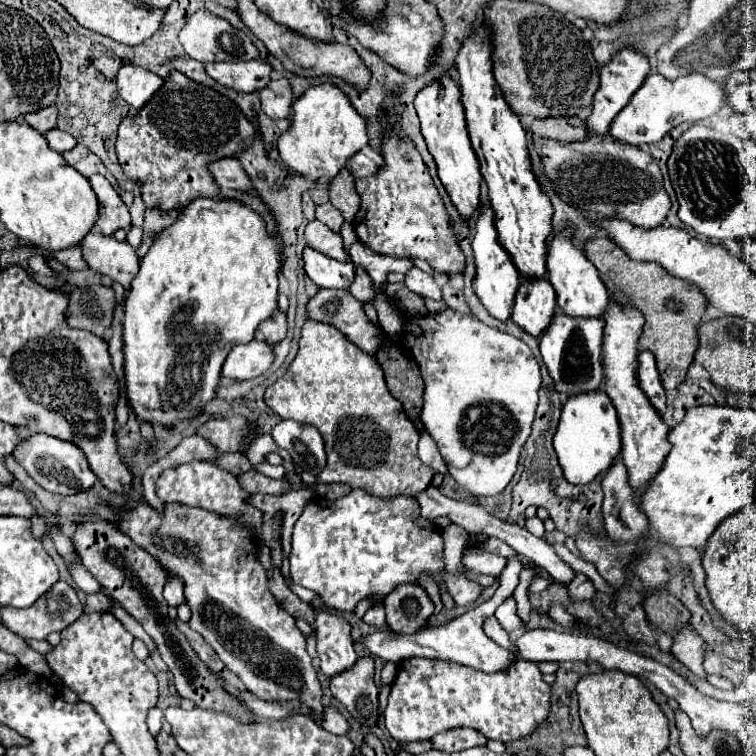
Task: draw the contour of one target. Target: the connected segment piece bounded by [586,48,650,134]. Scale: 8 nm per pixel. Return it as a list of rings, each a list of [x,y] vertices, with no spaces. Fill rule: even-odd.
[[[632,48],[620,50],[620,52],[616,54],[616,58],[610,60],[610,62],[600,70],[600,86],[598,86],[598,90],[596,90],[596,94],[594,94],[594,104],[592,104],[592,106],[594,106],[594,112],[592,112],[592,116],[586,120],[588,130],[594,132],[594,134],[606,134],[608,128],[610,128],[610,124],[612,124],[612,120],[616,118],[616,114],[630,102],[632,94],[640,88],[640,84],[644,82],[644,78],[648,76],[648,72],[650,72],[648,60],[646,60],[642,54],[634,52]]]

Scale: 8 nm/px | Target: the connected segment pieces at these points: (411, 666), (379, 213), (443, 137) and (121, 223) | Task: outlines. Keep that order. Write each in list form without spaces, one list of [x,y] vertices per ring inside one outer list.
[[[410,658],[398,668],[384,720],[392,738],[400,742],[430,740],[434,734],[452,728],[472,728],[486,738],[508,744],[532,736],[548,720],[550,698],[550,684],[544,682],[538,664],[522,658],[494,674],[444,660]]]
[[[384,138],[384,166],[376,176],[356,180],[362,198],[354,218],[354,232],[362,244],[378,254],[396,258],[422,258],[436,272],[462,272],[464,254],[456,244],[450,218],[412,142]]]
[[[442,76],[440,84],[432,84],[424,88],[422,92],[418,92],[414,106],[422,124],[422,136],[426,140],[428,152],[432,154],[436,162],[438,178],[442,180],[462,220],[468,222],[480,210],[480,204],[482,204],[480,202],[482,176],[478,168],[478,158],[470,146],[470,136],[468,136],[466,120],[464,120],[464,108],[460,102],[460,88],[450,76]]]
[[[94,174],[94,176],[90,176],[90,184],[92,184],[92,190],[96,192],[98,204],[100,204],[100,216],[96,220],[96,228],[104,236],[112,236],[116,230],[128,228],[130,212],[128,212],[126,204],[120,200],[118,192],[110,186],[110,182],[102,174]]]

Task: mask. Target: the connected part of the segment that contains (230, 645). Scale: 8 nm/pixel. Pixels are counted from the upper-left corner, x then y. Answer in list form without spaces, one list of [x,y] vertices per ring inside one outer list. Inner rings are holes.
[[[146,500],[136,504],[132,512],[124,518],[120,524],[120,532],[128,534],[138,546],[146,548],[168,572],[178,574],[184,578],[184,596],[192,610],[190,628],[200,632],[206,642],[216,650],[220,660],[226,664],[228,670],[232,670],[240,680],[246,684],[246,688],[260,700],[266,702],[292,702],[294,698],[304,704],[312,718],[322,718],[322,690],[318,682],[318,674],[312,666],[312,658],[306,652],[306,638],[300,634],[300,630],[294,624],[294,618],[286,614],[274,600],[274,596],[268,590],[268,578],[266,570],[260,566],[256,558],[256,544],[254,538],[248,536],[244,528],[238,528],[232,524],[232,520],[226,520],[218,514],[200,510],[200,508],[184,508],[180,504],[166,504],[164,516],[156,514]],[[150,536],[176,536],[188,542],[192,552],[196,552],[202,558],[202,564],[196,564],[192,560],[176,558],[172,554],[162,552],[150,542]]]

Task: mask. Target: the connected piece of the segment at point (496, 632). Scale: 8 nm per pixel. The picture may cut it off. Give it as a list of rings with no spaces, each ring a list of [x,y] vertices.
[[[490,616],[490,618],[484,620],[484,632],[486,632],[486,636],[488,636],[490,640],[494,640],[496,644],[502,644],[502,648],[506,648],[506,650],[510,650],[512,654],[516,654],[516,646],[510,642],[508,632],[500,626],[500,622],[498,622],[494,616]]]

